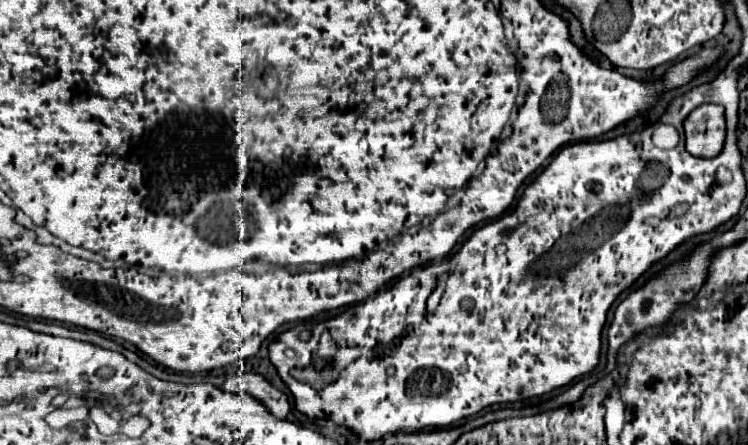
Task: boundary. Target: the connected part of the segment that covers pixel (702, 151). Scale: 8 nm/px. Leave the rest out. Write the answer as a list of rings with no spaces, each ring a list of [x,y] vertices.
[[[699,105],[685,121],[685,143],[695,157],[713,157],[725,141],[725,117],[721,105]]]

